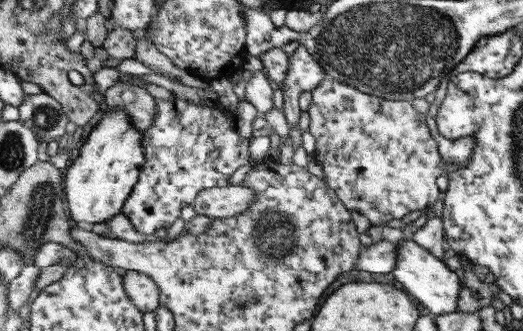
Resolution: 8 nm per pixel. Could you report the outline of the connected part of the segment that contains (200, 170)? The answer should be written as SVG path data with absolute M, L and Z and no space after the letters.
M172 97L167 101L166 99L161 100L153 126L143 134L145 135L144 145L147 149L147 162L143 165L135 191L123 207L123 213L134 224L134 228L142 234L153 234L162 228L167 230L176 223L176 219L180 218L182 208L193 205L202 190L227 186L228 179L234 171L252 162L251 140L238 135L236 119L232 111L222 108L218 103L197 105L180 100L178 107L177 101Z

